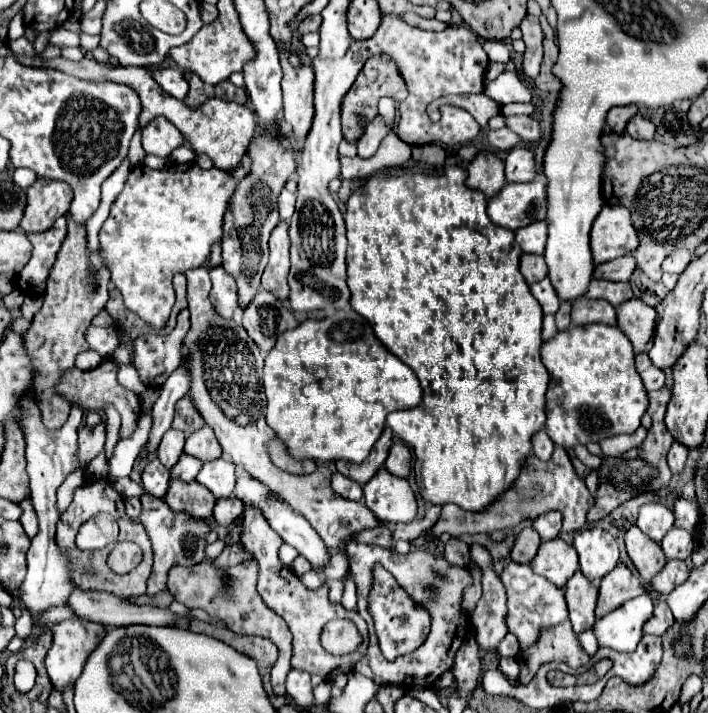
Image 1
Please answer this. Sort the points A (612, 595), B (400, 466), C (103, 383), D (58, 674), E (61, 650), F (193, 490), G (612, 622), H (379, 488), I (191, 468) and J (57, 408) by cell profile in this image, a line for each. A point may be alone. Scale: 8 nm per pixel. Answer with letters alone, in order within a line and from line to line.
A
B
C
D E
F
G
H
I
J

